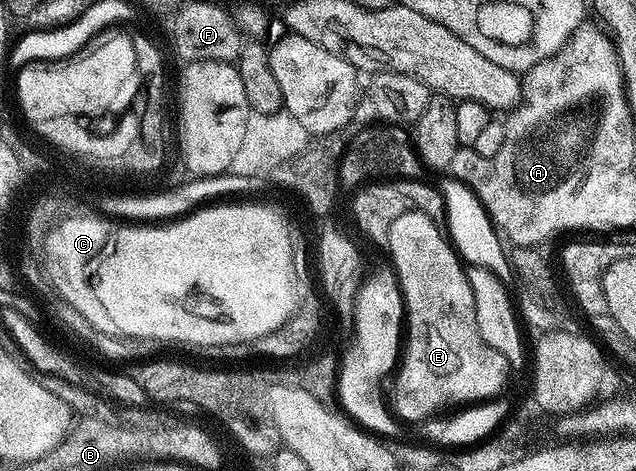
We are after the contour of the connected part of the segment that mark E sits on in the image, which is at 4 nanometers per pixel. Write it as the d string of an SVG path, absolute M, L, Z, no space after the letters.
M408 212L407 214L399 214L399 218L395 218L395 222L391 222L391 230L387 241L387 249L389 248L389 256L393 259L391 268L397 275L397 281L400 284L401 294L405 302L404 327L407 329L407 335L403 340L403 355L399 360L399 367L396 369L395 375L392 377L393 382L393 400L391 398L391 411L393 416L402 422L409 420L428 421L430 418L436 417L440 408L449 408L452 404L456 406L469 406L474 402L484 402L500 397L501 392L505 388L505 383L509 380L509 360L510 357L499 350L493 349L483 340L479 334L479 328L476 326L476 308L475 298L472 297L471 283L468 282L468 274L466 265L463 263L461 256L457 254L454 246L447 239L446 233L437 229L438 221L434 217L428 216L425 212Z

